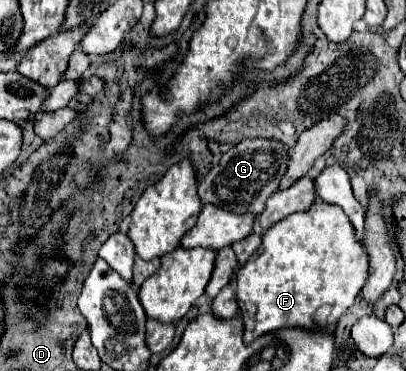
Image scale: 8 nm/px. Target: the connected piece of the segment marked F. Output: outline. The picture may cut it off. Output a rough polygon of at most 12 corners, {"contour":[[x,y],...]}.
{"contour":[[317,199],[235,275],[245,343],[329,331],[367,283],[347,215]]}

